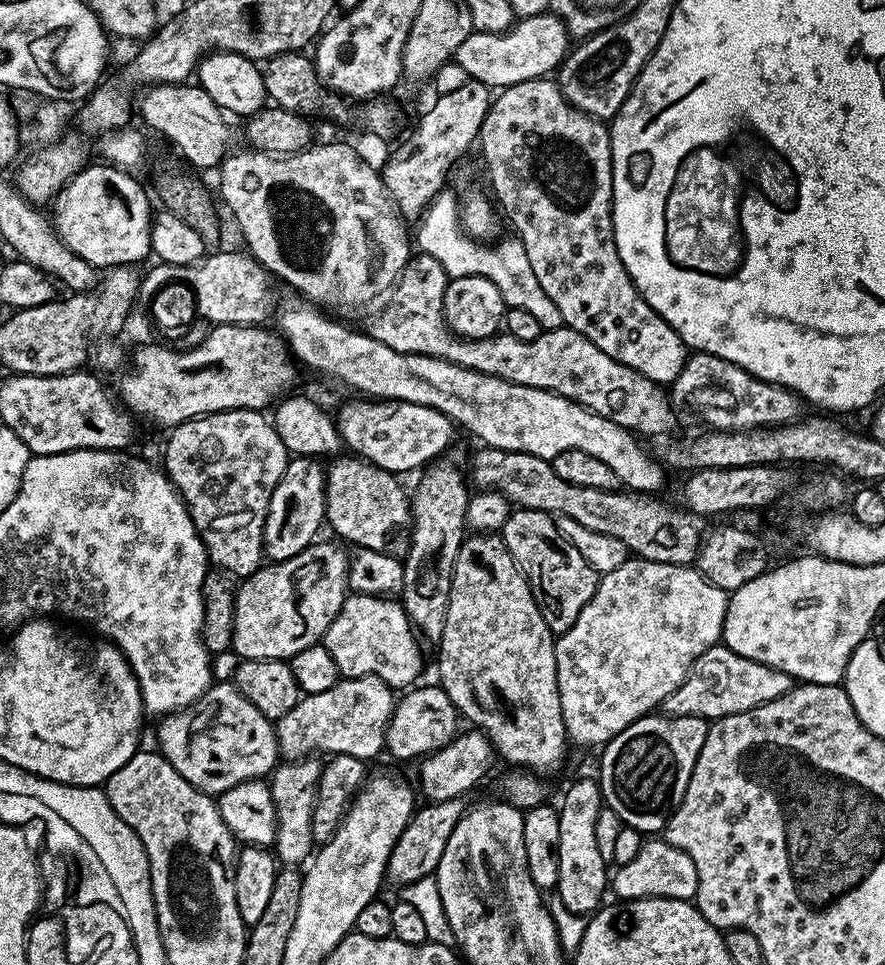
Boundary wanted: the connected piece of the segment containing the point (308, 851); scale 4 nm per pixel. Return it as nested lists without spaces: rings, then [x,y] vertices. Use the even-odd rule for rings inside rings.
[[[305,758],[280,762],[270,773],[268,789],[276,807],[274,855],[281,865],[300,866],[300,863],[303,865],[313,855],[314,834],[310,830],[310,822],[314,814],[314,802],[322,767],[321,761],[318,761],[316,758]]]

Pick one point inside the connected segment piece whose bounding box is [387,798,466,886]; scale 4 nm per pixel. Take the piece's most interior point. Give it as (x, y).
(420, 847)

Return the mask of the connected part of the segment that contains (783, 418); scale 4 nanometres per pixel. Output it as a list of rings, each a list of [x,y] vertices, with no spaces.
[[[697,351],[689,355],[684,369],[670,385],[670,396],[673,401],[681,400],[686,407],[704,416],[707,427],[712,430],[740,432],[743,428],[771,428],[791,424],[801,415],[802,400],[796,393],[758,378],[736,364],[726,364],[709,352]]]

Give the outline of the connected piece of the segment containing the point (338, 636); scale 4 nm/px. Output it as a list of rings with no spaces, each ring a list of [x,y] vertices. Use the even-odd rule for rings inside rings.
[[[359,594],[345,596],[342,610],[338,610],[334,622],[330,622],[322,643],[330,650],[330,658],[334,658],[341,677],[377,676],[393,690],[407,689],[421,679],[420,667],[424,664],[421,641],[404,613],[404,605],[395,599]]]

